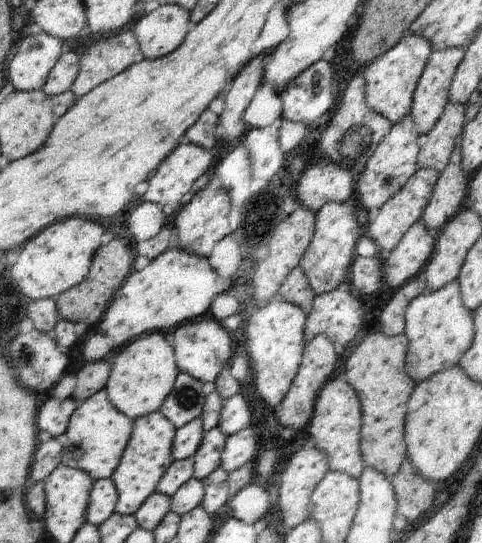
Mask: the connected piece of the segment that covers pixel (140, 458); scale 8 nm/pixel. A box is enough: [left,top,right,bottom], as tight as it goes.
[112,410,175,515]

